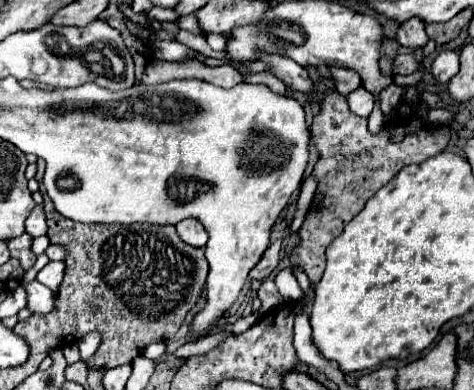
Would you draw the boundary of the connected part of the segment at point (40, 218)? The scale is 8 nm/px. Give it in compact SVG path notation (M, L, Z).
M38 204L25 221L25 231L32 237L46 235L48 231L43 204Z

